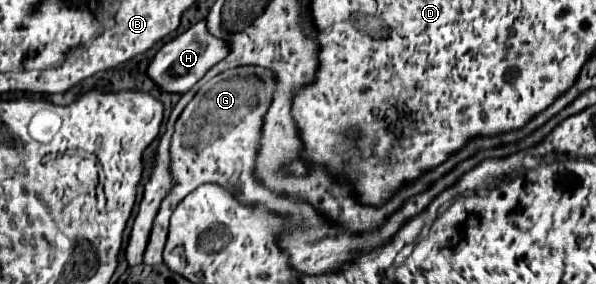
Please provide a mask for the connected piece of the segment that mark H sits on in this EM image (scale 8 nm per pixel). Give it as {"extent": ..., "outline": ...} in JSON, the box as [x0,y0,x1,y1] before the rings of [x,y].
{"extent":[148,22,230,94],"outline":[[[198,22],[194,24],[190,30],[182,32],[180,36],[176,36],[174,40],[170,40],[168,44],[164,44],[158,54],[154,56],[154,60],[148,66],[148,76],[166,92],[172,94],[184,94],[188,92],[214,64],[218,64],[220,60],[226,58],[226,54],[230,54],[230,44],[218,36],[212,36],[206,22]]]}

